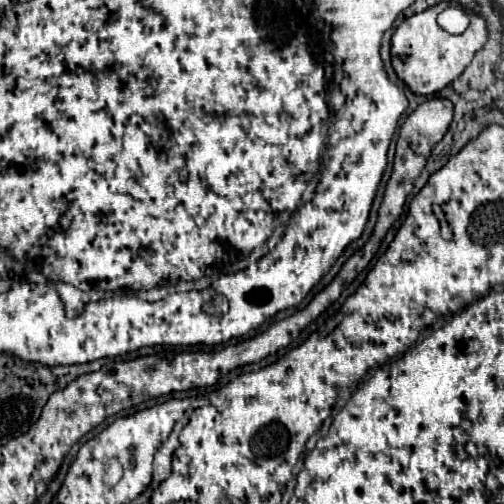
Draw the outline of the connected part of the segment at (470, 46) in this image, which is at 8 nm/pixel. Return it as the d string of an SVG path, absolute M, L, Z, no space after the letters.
M440 2L438 6L432 6L430 10L424 10L420 14L414 14L406 18L392 36L392 68L398 74L398 78L414 92L422 96L430 96L446 88L452 80L456 80L464 68L470 64L474 54L486 44L488 30L482 16L470 12L470 24L466 32L462 34L448 34L442 26L438 26L436 16L448 8L450 4Z

